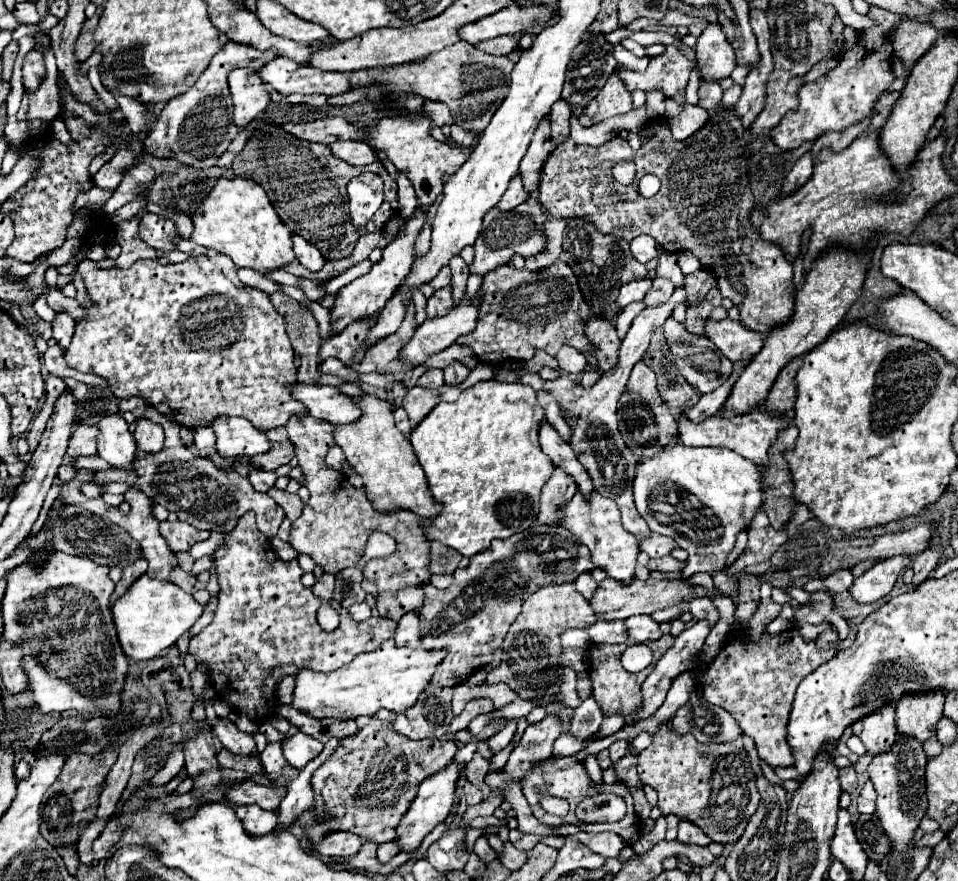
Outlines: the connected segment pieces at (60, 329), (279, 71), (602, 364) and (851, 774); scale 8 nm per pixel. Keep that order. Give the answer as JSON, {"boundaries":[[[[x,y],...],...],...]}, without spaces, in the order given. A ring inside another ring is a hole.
{"boundaries":[[[[58,312],[56,318],[52,320],[52,336],[54,336],[54,340],[58,340],[60,348],[68,348],[70,338],[74,334],[74,326],[76,326],[76,322],[72,320],[72,316],[64,314],[64,312]]],[[[276,56],[258,70],[262,82],[270,84],[282,96],[290,94],[326,94],[336,96],[350,90],[350,82],[342,72],[324,72],[312,66],[294,64],[286,56]]],[[[592,316],[592,320],[586,320],[584,328],[586,328],[586,338],[594,346],[594,356],[598,358],[598,368],[602,372],[612,370],[616,364],[616,358],[618,358],[618,348],[620,348],[620,340],[616,336],[614,326],[606,318]]],[[[848,766],[848,768],[842,768],[840,770],[840,786],[842,786],[842,790],[844,792],[856,792],[856,788],[858,788],[858,782],[856,782],[856,772],[854,772],[854,768],[852,766]]]]}

